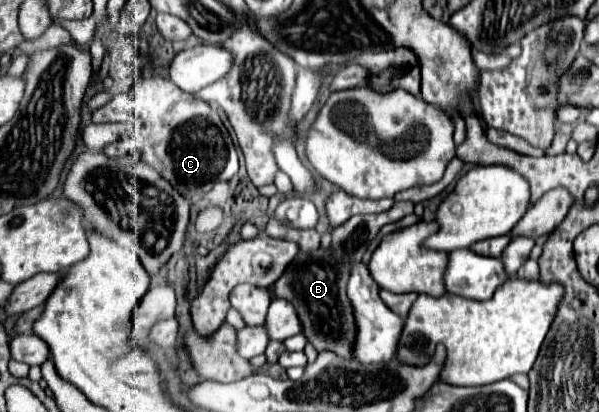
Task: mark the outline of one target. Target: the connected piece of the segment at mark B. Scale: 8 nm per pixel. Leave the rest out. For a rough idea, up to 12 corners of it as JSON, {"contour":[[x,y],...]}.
{"contour":[[394,203],[332,229],[332,245],[298,253],[274,283],[308,343],[352,359],[352,265],[386,223]]}

